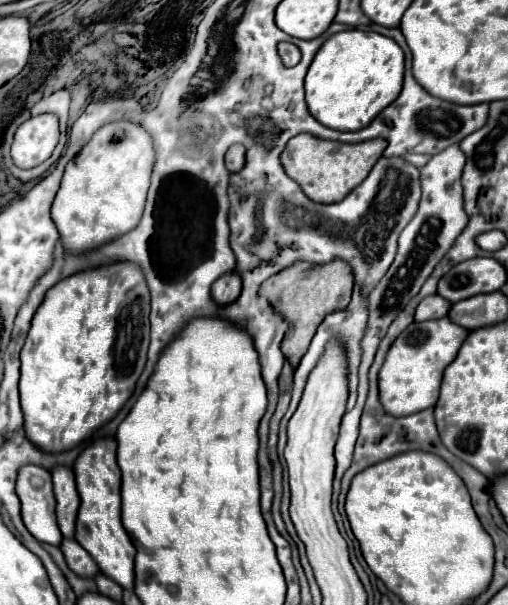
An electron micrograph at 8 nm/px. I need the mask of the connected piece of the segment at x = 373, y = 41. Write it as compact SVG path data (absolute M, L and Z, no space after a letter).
M348 29L332 35L316 53L306 75L306 103L326 127L356 131L386 109L402 91L404 51L390 37L374 31Z

